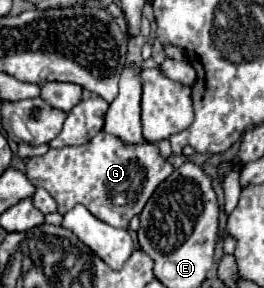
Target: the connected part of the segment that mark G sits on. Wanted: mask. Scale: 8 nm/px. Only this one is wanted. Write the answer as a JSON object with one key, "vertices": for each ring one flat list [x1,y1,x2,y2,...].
{"vertices":[[98,132,90,142,70,148,50,148,44,156,30,158,26,176,36,188,44,188,58,204,58,212,66,214,76,204,86,206,98,220,128,228,132,216,138,216,160,182,174,172,174,166,158,150,158,144,120,144,116,136]]}

